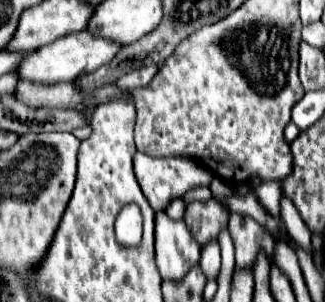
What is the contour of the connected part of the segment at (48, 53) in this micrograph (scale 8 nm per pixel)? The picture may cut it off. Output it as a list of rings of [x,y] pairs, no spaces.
[[[89,31],[73,33],[69,37],[61,37],[61,41],[53,41],[53,45],[45,45],[45,47],[29,53],[29,57],[25,57],[21,61],[21,65],[17,67],[17,75],[19,75],[19,79],[49,81],[49,83],[75,81],[87,73],[93,73],[101,65],[111,63],[115,59],[115,55],[121,51],[121,47],[123,47],[121,43],[109,41],[103,37],[95,37]]]

